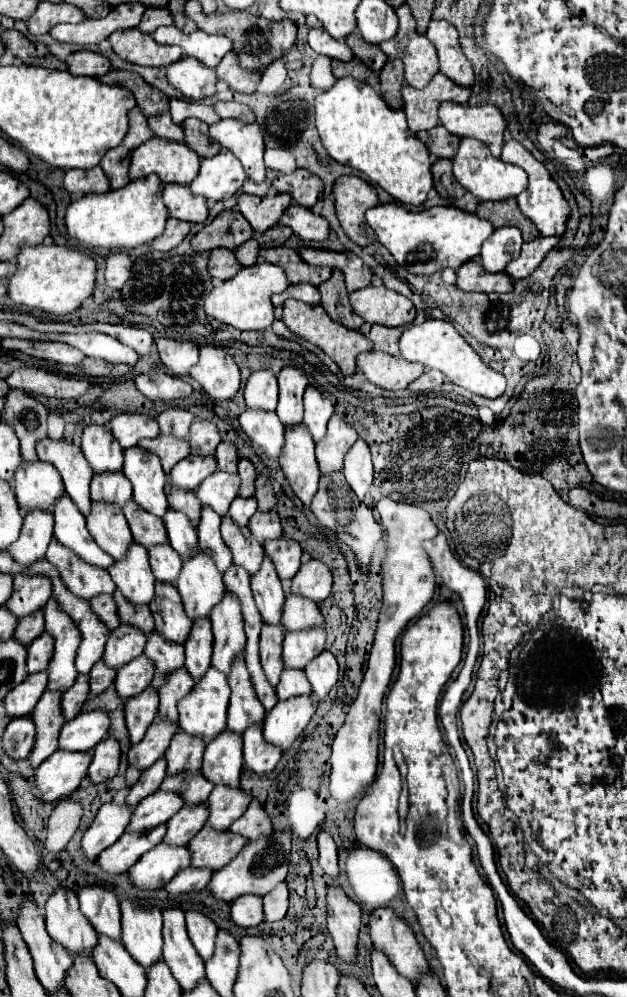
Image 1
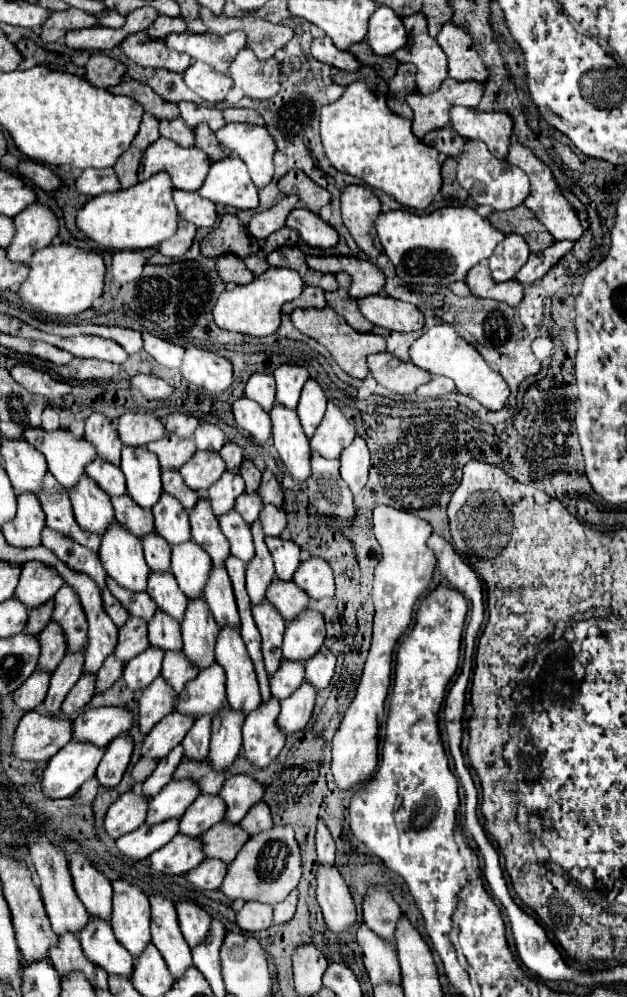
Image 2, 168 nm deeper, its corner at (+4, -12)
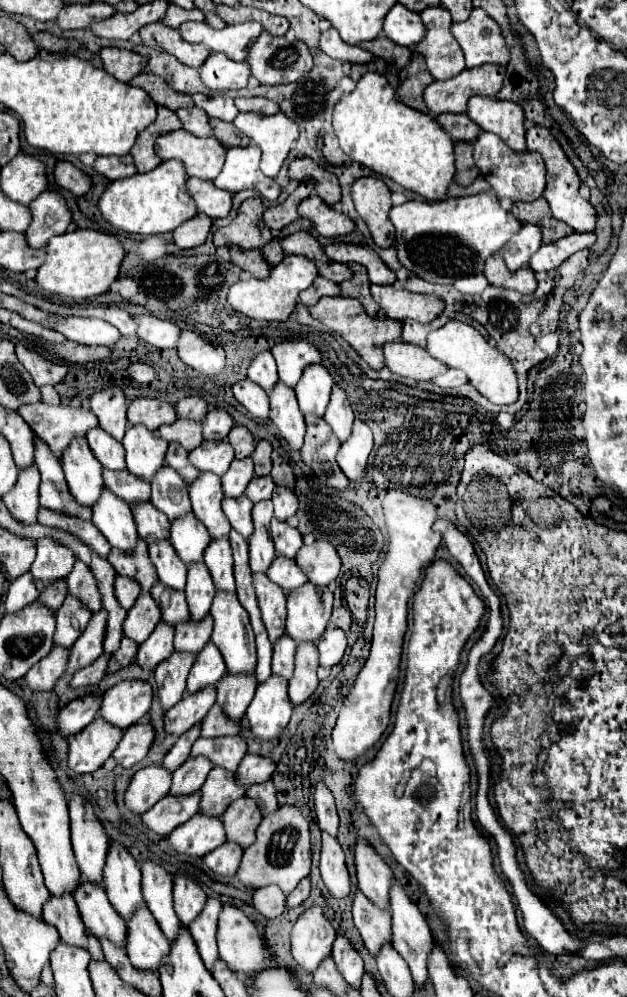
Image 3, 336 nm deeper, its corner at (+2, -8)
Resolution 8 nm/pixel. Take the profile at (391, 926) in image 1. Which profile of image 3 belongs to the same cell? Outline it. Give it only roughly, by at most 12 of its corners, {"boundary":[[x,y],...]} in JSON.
{"boundary":[[362,836],[354,864],[360,890],[390,908],[392,870]]}

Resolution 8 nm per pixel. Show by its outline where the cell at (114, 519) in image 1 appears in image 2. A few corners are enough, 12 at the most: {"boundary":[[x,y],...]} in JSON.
{"boundary":[[82,476],[70,492],[78,526],[104,536],[114,508],[98,484]]}

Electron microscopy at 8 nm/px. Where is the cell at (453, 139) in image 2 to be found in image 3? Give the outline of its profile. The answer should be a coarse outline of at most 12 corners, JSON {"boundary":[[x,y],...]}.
{"boundary":[[442,114],[436,118],[458,142],[474,142],[478,124],[466,114]]}

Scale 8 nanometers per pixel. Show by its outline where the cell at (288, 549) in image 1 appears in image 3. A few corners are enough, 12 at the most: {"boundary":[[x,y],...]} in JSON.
{"boundary":[[272,520],[270,532],[278,554],[294,558],[302,548],[300,532]]}

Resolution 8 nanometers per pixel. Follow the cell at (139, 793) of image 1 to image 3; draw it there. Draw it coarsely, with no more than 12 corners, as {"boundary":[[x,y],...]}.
{"boundary":[[202,724],[178,738],[162,766],[176,770],[190,756],[194,740],[200,738]]}

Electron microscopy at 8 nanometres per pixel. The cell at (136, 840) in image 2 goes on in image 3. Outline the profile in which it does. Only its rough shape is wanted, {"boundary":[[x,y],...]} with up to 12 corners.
{"boundary":[[168,794],[142,814],[150,830],[168,836],[198,812],[196,796]]}

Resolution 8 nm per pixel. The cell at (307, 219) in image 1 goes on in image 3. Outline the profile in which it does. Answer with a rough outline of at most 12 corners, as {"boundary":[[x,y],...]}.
{"boundary":[[316,194],[298,206],[318,234],[328,238],[356,230],[356,222]]}

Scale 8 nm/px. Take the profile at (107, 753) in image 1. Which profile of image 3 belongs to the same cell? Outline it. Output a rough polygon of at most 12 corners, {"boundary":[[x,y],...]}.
{"boundary":[[130,726],[112,752],[120,766],[132,768],[148,754],[154,726]]}

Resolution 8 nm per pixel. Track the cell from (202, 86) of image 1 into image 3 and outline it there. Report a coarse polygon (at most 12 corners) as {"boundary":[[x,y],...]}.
{"boundary":[[212,54],[200,68],[212,90],[242,90],[250,68],[226,54]]}

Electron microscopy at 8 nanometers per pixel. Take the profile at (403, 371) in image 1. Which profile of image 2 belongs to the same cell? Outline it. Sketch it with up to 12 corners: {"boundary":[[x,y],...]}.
{"boundary":[[388,352],[368,356],[378,384],[408,396],[428,372]]}

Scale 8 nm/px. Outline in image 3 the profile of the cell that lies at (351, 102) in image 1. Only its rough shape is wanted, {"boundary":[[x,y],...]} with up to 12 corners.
{"boundary":[[366,72],[334,108],[340,148],[426,200],[454,140]]}

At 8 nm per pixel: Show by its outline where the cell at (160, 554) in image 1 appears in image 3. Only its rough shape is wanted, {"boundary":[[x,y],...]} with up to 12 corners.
{"boundary":[[150,502],[134,504],[140,538],[170,538],[170,520]]}

